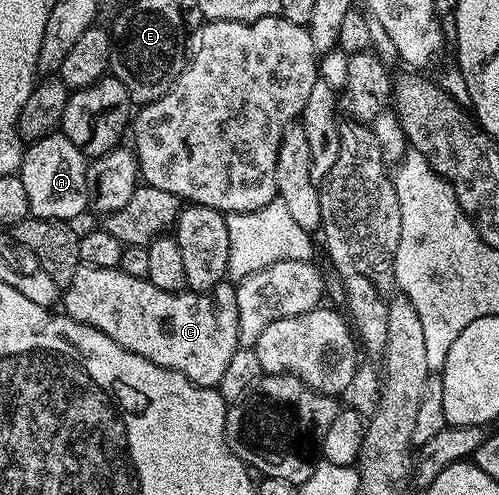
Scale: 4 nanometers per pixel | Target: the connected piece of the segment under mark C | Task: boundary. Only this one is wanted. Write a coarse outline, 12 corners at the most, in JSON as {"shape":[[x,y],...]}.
{"shape":[[80,264],[61,309],[113,343],[218,386],[237,295],[161,291]]}

